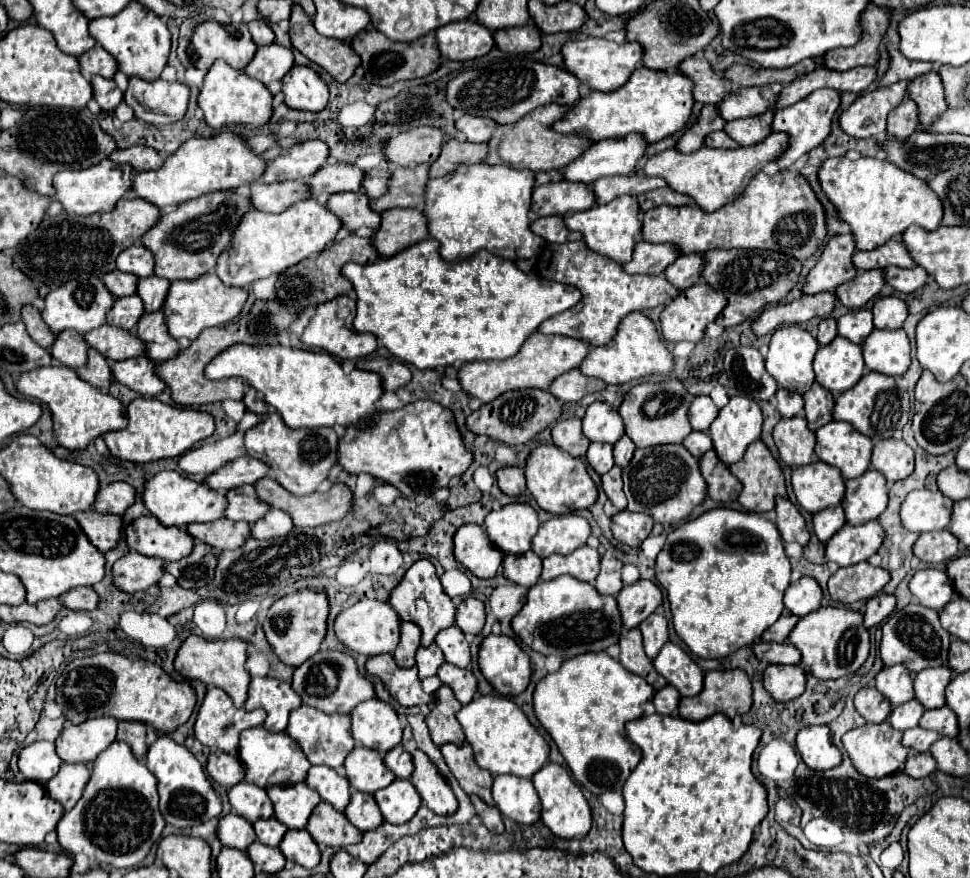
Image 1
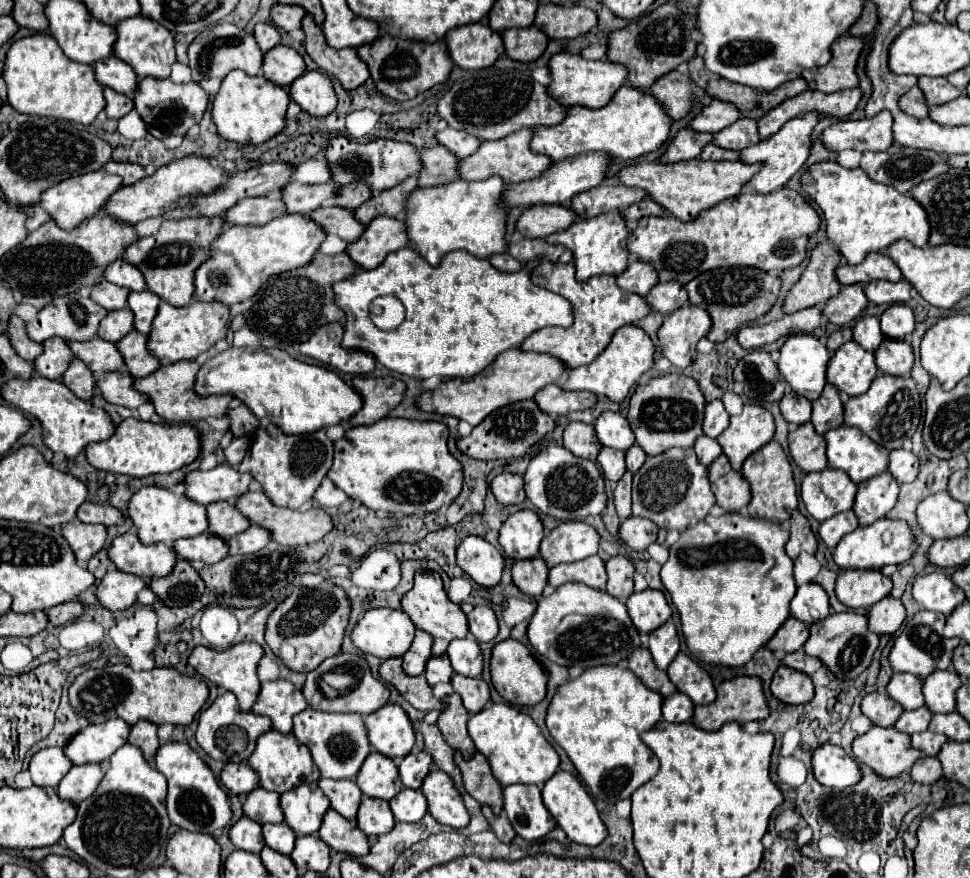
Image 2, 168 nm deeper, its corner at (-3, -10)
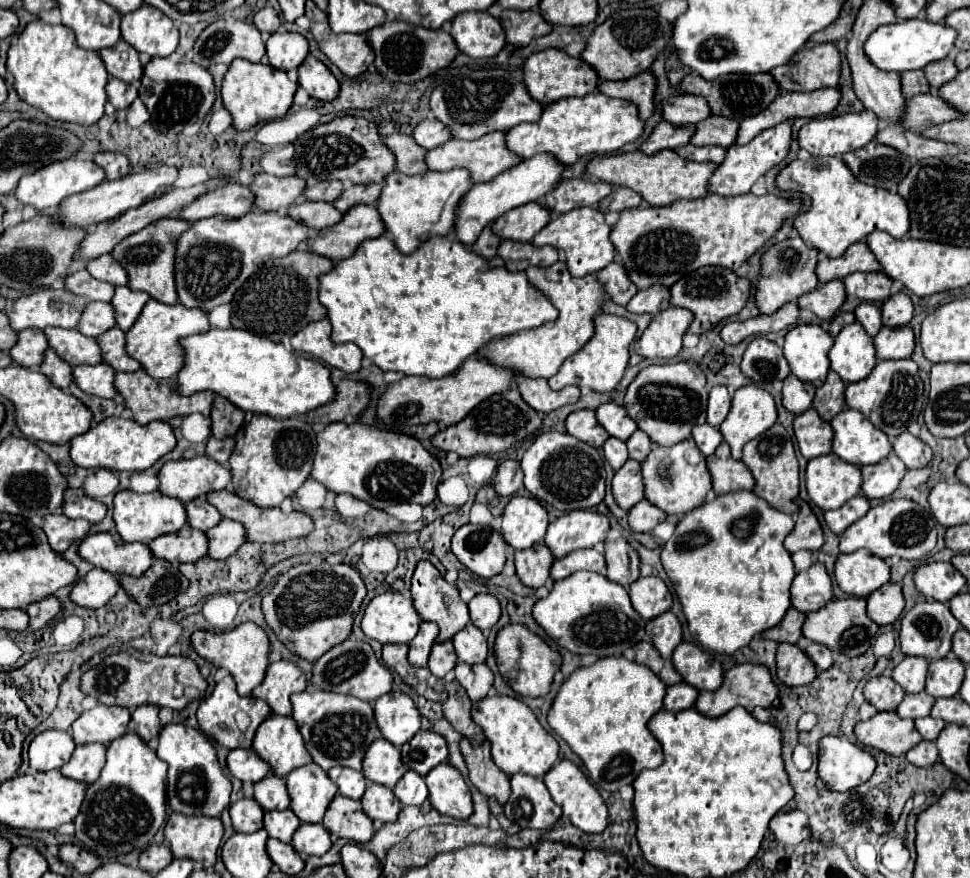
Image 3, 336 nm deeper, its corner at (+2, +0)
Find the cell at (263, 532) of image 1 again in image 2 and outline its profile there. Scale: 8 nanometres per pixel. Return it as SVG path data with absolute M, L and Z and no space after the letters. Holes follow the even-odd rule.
M252 524L246 532L232 536L228 540L228 554L250 554L250 552L258 552L262 546L266 546L270 542L270 532L264 530L262 526Z

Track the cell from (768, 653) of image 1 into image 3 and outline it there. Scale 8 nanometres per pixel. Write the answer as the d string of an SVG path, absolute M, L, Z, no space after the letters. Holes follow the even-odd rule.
M809 644L807 648L803 648L803 652L813 660L813 664L819 668L819 670L825 670L833 664L833 658L831 658L831 650L827 646L821 646L821 644Z

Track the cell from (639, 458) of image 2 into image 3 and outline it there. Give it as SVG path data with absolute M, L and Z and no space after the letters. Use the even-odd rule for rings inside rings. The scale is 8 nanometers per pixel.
M637 430L629 440L627 440L627 448L629 448L629 458L641 462L647 458L647 454L651 452L653 444L649 442L649 436L641 430Z

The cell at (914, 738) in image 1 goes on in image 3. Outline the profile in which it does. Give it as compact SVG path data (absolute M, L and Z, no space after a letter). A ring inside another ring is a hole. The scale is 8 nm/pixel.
M925 716L925 718L919 718L915 722L915 728L923 736L923 740L935 740L939 736L939 732L945 728L945 722L935 720L931 716Z

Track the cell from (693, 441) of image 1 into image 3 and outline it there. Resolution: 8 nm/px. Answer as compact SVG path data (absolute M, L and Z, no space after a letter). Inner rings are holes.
M701 424L701 426L695 426L695 428L693 428L693 440L695 440L697 448L699 448L705 456L709 456L709 454L713 454L715 448L721 444L723 436L721 436L721 432L719 432L717 428L713 428L713 426L709 426L709 424Z

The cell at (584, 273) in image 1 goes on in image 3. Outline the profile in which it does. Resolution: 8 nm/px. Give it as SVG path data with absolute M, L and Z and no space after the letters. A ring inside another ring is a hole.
M559 260L547 268L529 266L525 270L525 274L527 274L529 282L533 282L533 286L543 290L543 294L547 294L547 298L553 302L553 306L557 306L559 318L553 322L547 322L539 328L521 330L517 334L493 340L485 348L481 348L477 354L485 356L487 360L493 360L493 364L501 364L505 368L519 372L519 376L551 378L569 356L579 352L593 338L593 332L595 332L593 318L595 318L595 314L601 312L601 308L609 296L595 274L587 274L583 278L573 278L567 270L565 260Z

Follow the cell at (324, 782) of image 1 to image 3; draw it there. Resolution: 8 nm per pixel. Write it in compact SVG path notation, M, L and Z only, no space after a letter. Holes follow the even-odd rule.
M335 766L327 774L337 784L339 794L341 796L347 796L351 800L359 800L363 796L365 788L367 788L365 776L361 772L357 772L357 770L349 770L349 768L343 768L343 766Z

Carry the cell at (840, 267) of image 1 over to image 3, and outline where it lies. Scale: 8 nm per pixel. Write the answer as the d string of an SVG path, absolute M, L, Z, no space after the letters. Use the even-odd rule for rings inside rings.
M791 236L783 242L773 244L763 256L761 256L761 280L757 286L757 308L763 314L773 314L779 310L785 302L795 302L807 292L813 292L819 286L819 278L815 274L817 268L817 256L819 252L805 244L803 238Z

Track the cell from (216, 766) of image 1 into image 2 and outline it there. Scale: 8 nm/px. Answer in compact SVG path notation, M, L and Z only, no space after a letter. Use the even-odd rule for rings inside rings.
M228 762L222 770L220 780L232 794L248 794L260 786L258 774L246 762Z

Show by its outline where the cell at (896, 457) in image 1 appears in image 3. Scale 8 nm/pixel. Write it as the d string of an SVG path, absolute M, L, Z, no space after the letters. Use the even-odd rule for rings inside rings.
M909 432L897 436L897 440L893 442L893 452L907 468L921 468L927 466L931 460L929 446L923 444L919 438L911 436Z

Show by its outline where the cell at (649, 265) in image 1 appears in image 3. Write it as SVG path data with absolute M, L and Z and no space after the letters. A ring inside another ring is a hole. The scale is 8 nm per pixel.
M611 262L609 266L605 266L603 270L597 272L597 278L603 282L607 294L617 304L625 306L637 294L637 286L631 282L631 278L627 276L627 270L621 262Z

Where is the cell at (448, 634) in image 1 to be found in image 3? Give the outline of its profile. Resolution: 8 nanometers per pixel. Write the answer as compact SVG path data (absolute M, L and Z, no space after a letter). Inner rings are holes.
M467 624L461 632L453 636L453 646L455 654L461 662L473 666L479 662L485 662L487 656L487 640L481 630L477 630L473 624Z

